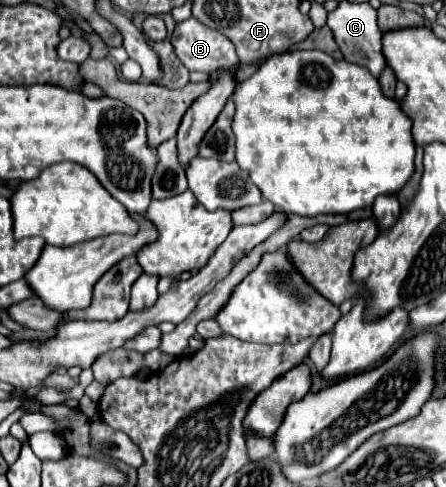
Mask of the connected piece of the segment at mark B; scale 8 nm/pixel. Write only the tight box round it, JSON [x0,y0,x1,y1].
[172,17,240,75]

